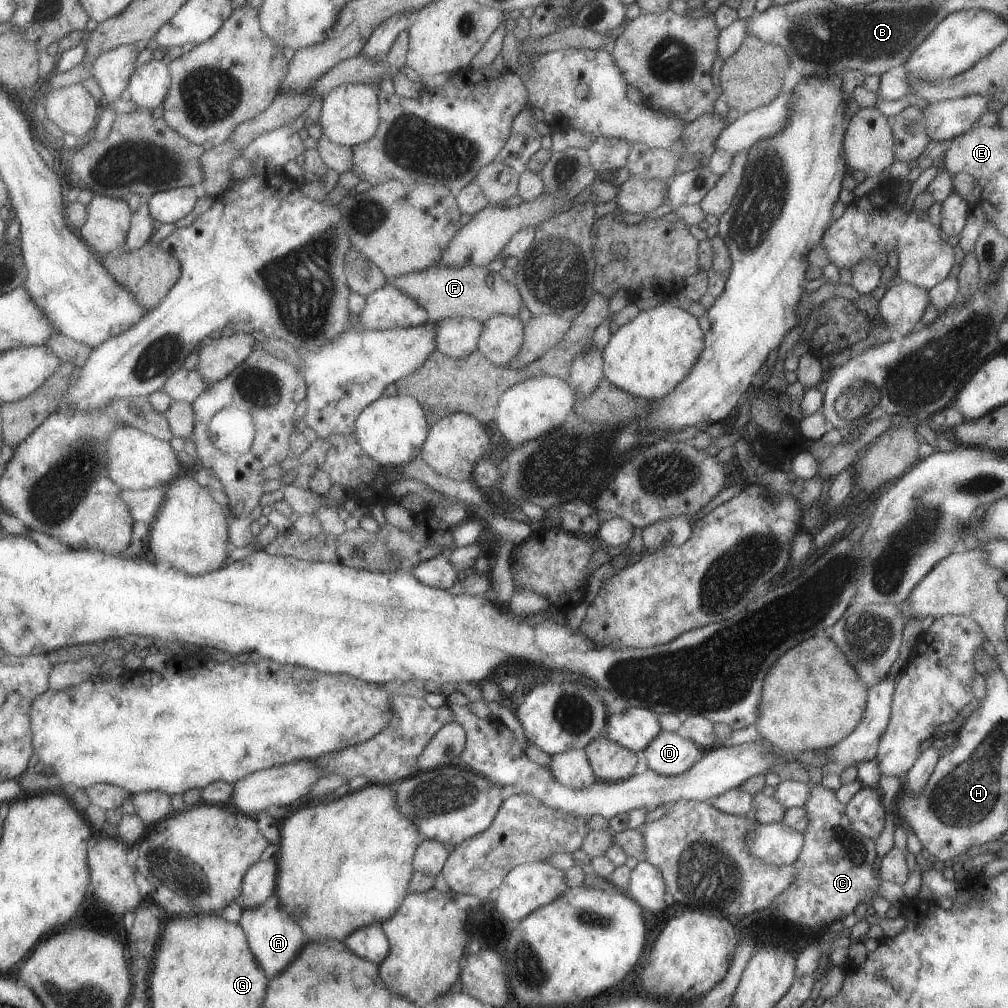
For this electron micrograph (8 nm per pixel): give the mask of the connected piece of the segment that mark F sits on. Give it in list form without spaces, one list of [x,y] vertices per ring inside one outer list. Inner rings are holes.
[[[442,266],[430,267],[423,271],[414,271],[402,276],[387,278],[387,284],[397,286],[405,296],[411,296],[430,314],[431,321],[450,317],[464,317],[483,323],[497,314],[519,316],[524,308],[523,296],[514,281],[505,280],[494,266],[464,267]]]

